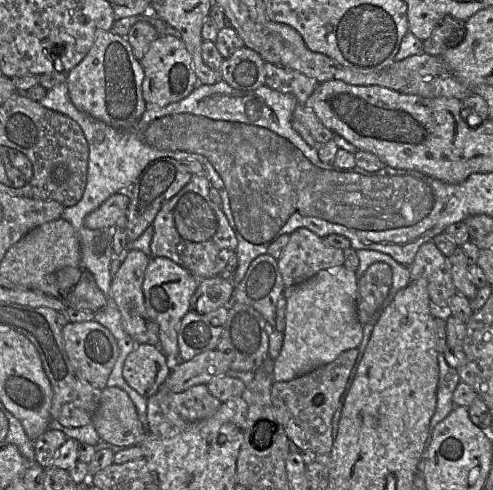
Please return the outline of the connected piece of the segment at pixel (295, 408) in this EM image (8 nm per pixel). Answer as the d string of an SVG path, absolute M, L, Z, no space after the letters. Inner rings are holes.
M357 348L349 349L334 361L305 375L291 381L272 383L271 403L274 416L288 439L300 450L310 450L317 455L330 455L333 445L332 419L357 356Z

